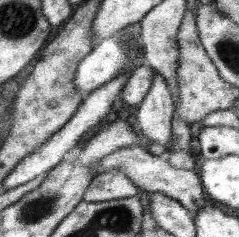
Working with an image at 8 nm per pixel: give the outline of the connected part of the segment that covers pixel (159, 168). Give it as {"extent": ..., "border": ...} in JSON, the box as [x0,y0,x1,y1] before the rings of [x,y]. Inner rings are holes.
{"extent":[92,146,209,214],"border":[[[132,146],[118,149],[107,155],[94,165],[92,172],[99,175],[108,169],[116,169],[125,172],[125,175],[137,186],[144,191],[160,191],[173,199],[176,199],[187,211],[195,214],[209,202],[204,192],[200,176],[191,169],[177,169],[171,165],[165,156],[155,157],[151,152],[140,146]]]}

